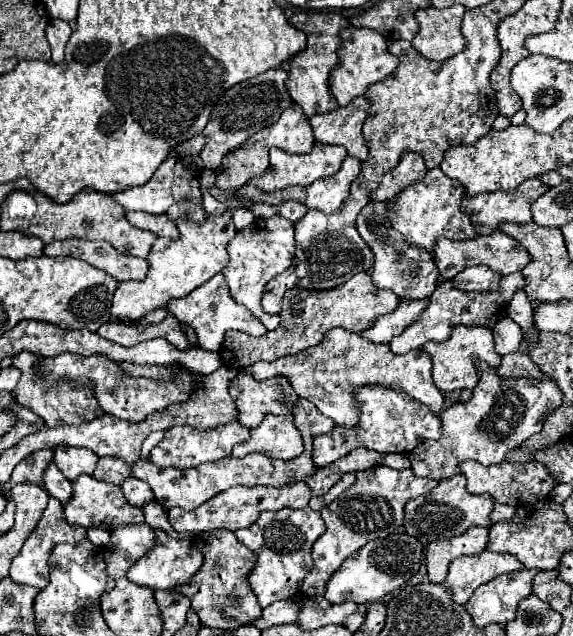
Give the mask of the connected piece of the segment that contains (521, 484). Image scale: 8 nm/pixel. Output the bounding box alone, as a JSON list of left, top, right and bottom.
[461,460,557,506]

